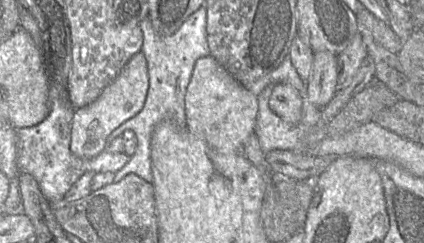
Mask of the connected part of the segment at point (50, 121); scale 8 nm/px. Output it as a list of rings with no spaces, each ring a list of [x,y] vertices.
[[[50,82],[48,105],[49,114],[41,123],[16,129],[16,163],[20,172],[28,172],[36,179],[41,192],[51,204],[63,199],[72,185],[86,172],[117,173],[129,162],[130,157],[125,152],[111,153],[106,149],[89,159],[75,156],[70,150],[75,108],[71,104],[68,90],[65,92],[59,82]]]

